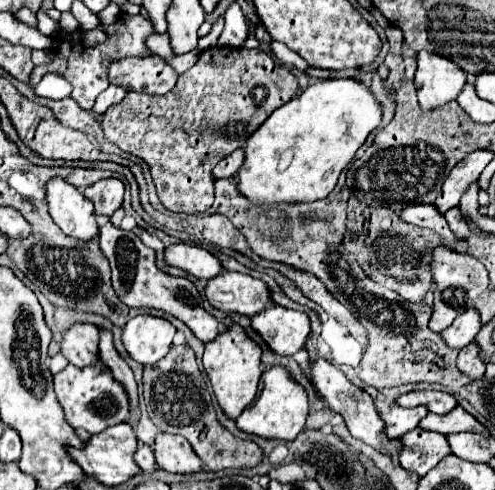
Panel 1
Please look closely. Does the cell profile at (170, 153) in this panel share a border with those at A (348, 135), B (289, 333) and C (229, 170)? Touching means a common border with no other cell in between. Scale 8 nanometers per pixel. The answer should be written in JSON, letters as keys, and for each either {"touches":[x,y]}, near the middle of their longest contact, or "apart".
{"A":{"touches":[267,118]},"B":"apart","C":{"touches":[220,160]}}

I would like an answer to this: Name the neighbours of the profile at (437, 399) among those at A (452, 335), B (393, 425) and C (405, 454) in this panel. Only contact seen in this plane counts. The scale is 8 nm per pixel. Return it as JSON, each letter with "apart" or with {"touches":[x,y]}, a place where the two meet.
{"A":"apart","B":{"touches":[412,407]},"C":"apart"}

